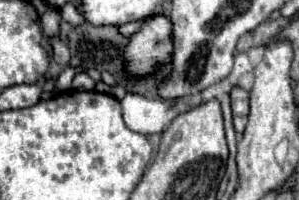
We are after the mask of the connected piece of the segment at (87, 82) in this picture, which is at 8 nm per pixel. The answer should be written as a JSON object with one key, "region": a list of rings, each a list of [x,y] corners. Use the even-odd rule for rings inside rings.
{"region":[[[77,74],[71,84],[75,90],[95,90],[95,82],[87,74]]]}

